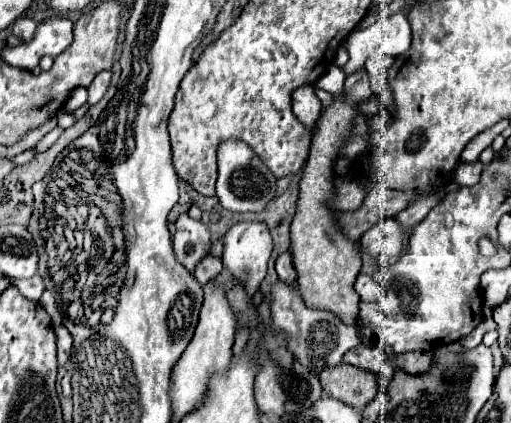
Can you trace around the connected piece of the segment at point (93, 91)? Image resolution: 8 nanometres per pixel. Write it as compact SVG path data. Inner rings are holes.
M102 71L100 75L94 77L94 81L86 89L88 91L88 105L94 105L104 97L104 93L106 93L106 89L110 85L110 77L112 77L110 71Z

